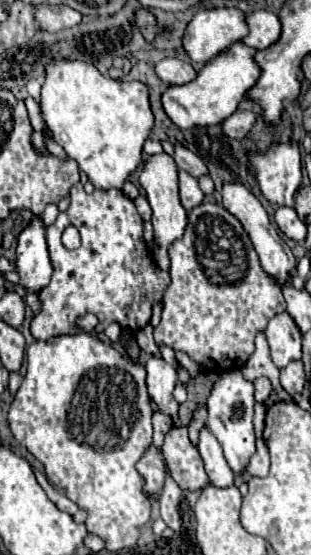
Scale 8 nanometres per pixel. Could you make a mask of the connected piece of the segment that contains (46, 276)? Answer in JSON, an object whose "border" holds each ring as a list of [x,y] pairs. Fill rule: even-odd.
{"border":[[[36,215],[18,235],[18,251],[16,251],[16,271],[20,273],[22,285],[28,291],[38,293],[42,287],[50,283],[52,277],[52,263],[46,249],[44,239],[44,221]]]}

